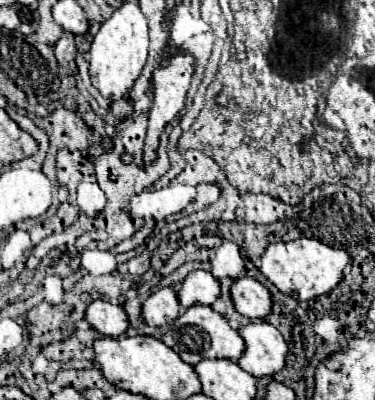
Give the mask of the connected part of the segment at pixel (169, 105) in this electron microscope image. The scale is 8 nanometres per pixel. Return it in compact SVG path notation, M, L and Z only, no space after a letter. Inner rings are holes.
M174 53L166 61L158 61L158 67L152 75L154 83L154 99L152 99L152 109L150 109L150 119L148 119L148 135L146 135L146 147L144 147L144 159L152 161L156 159L156 147L158 147L158 135L164 129L166 123L170 123L178 111L184 107L184 97L190 87L190 77L194 73L194 61L190 55L180 55Z

